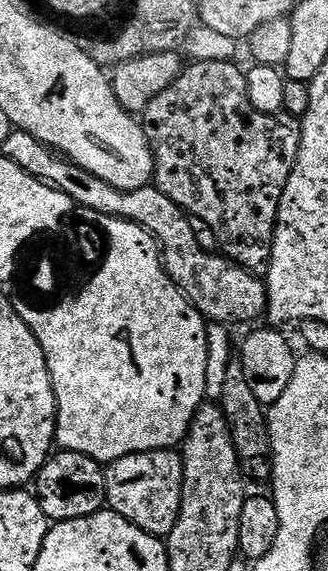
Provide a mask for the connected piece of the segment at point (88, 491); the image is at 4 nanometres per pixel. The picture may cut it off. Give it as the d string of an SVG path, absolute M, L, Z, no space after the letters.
M57 450L48 456L44 468L36 476L34 494L42 505L42 513L46 513L46 517L52 523L90 517L105 510L108 502L104 467L98 460L86 457L82 453Z

